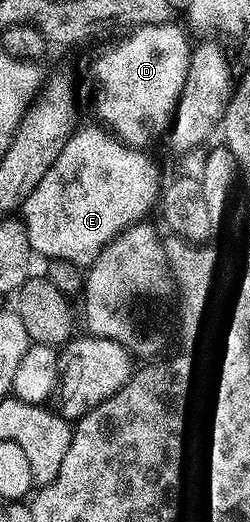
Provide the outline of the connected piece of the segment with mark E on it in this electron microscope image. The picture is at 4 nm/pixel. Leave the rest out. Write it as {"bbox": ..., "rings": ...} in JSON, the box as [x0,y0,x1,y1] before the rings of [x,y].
{"bbox":[22,125,161,267],"rings":[[[96,125],[89,129],[77,128],[62,147],[58,159],[54,159],[50,171],[42,175],[42,183],[38,183],[34,191],[30,191],[23,203],[22,220],[33,254],[40,256],[41,253],[47,259],[88,267],[121,232],[137,222],[143,222],[148,217],[146,215],[151,211],[152,204],[155,201],[157,204],[161,196],[160,169],[144,154],[147,152],[140,147],[125,145],[107,128]]]}

